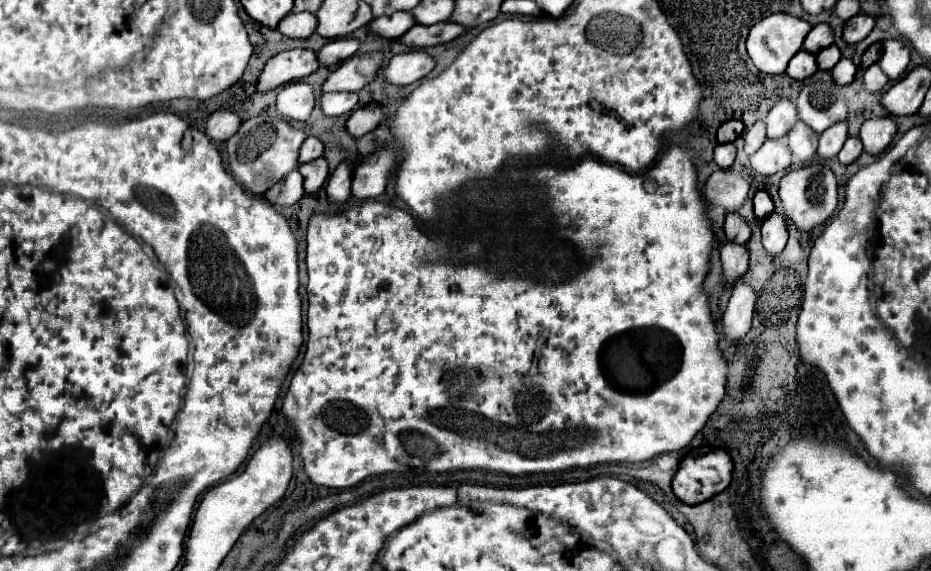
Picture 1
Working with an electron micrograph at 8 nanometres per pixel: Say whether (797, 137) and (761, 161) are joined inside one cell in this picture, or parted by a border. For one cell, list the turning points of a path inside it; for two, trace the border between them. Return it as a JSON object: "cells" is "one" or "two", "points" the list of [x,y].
{"cells":"two","points":[[785,139],[787,145],[790,147],[795,163]]}

